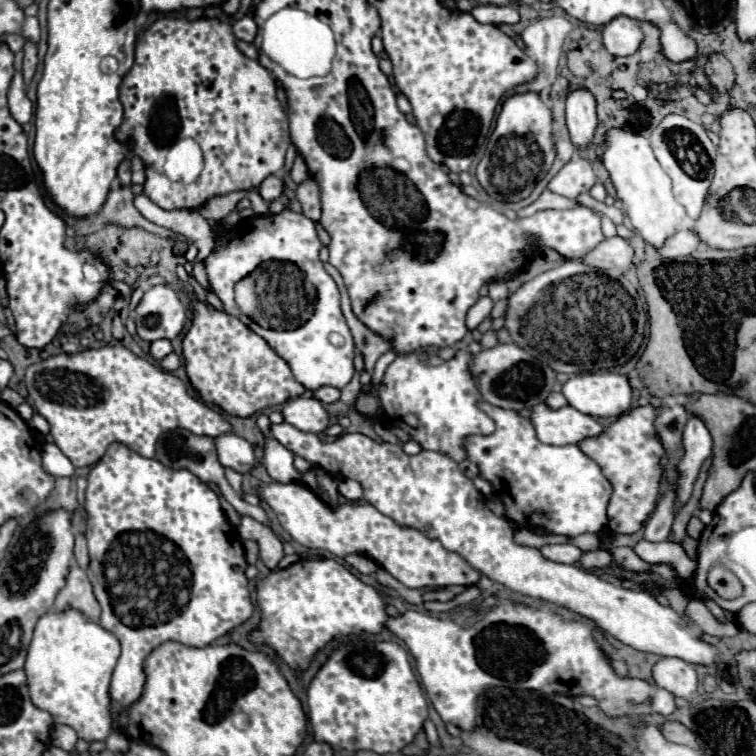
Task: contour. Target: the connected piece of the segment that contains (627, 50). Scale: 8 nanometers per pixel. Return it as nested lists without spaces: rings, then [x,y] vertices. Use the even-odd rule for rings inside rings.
[[[619,16],[603,28],[603,44],[613,56],[631,56],[639,50],[643,32],[637,20]]]

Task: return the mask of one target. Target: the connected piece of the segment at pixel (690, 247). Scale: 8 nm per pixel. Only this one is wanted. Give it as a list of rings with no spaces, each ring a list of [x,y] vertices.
[[[683,230],[677,232],[673,238],[669,238],[669,242],[665,242],[665,246],[659,250],[659,254],[663,256],[691,256],[699,246],[699,236],[695,230]]]

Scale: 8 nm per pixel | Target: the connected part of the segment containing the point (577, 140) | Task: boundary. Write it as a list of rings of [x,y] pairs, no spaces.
[[[575,90],[567,96],[567,128],[577,150],[591,144],[597,128],[597,114],[593,96],[587,90]]]

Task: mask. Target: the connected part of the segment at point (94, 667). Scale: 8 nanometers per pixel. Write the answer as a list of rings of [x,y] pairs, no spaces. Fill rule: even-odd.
[[[69,608],[69,610],[61,610],[61,612],[47,612],[45,616],[41,616],[41,618],[39,618],[39,622],[37,622],[37,626],[35,626],[33,640],[31,640],[31,644],[29,644],[27,660],[25,660],[25,674],[27,674],[27,682],[31,682],[31,686],[29,686],[31,702],[33,702],[37,708],[41,708],[41,710],[49,712],[49,714],[53,716],[55,724],[67,724],[67,726],[71,726],[71,728],[77,732],[77,736],[79,736],[79,738],[83,738],[83,740],[87,740],[87,742],[105,740],[105,738],[109,736],[109,732],[113,730],[113,728],[111,728],[111,726],[113,726],[113,698],[111,698],[111,692],[109,692],[109,684],[111,684],[111,674],[113,674],[115,664],[117,664],[117,658],[119,658],[119,640],[117,640],[117,636],[115,636],[113,632],[105,630],[99,622],[89,620],[83,612],[73,610],[73,608]]]

